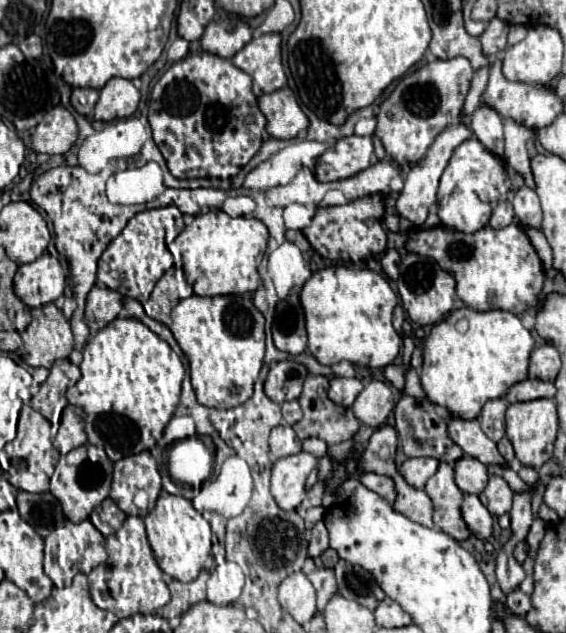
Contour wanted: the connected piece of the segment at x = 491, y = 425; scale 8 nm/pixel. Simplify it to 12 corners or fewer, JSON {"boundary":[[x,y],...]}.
{"boundary":[[492,399],[478,421],[482,431],[500,441],[506,431],[508,403]]}

